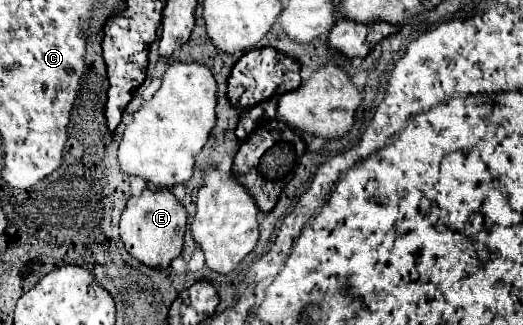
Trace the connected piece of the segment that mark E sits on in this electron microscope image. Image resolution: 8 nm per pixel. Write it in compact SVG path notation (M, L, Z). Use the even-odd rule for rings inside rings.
M145 190L141 196L131 196L127 208L121 214L119 234L125 244L125 250L139 260L141 264L153 270L169 268L171 260L177 258L183 250L183 236L187 228L187 212L177 202L177 198L165 190Z

